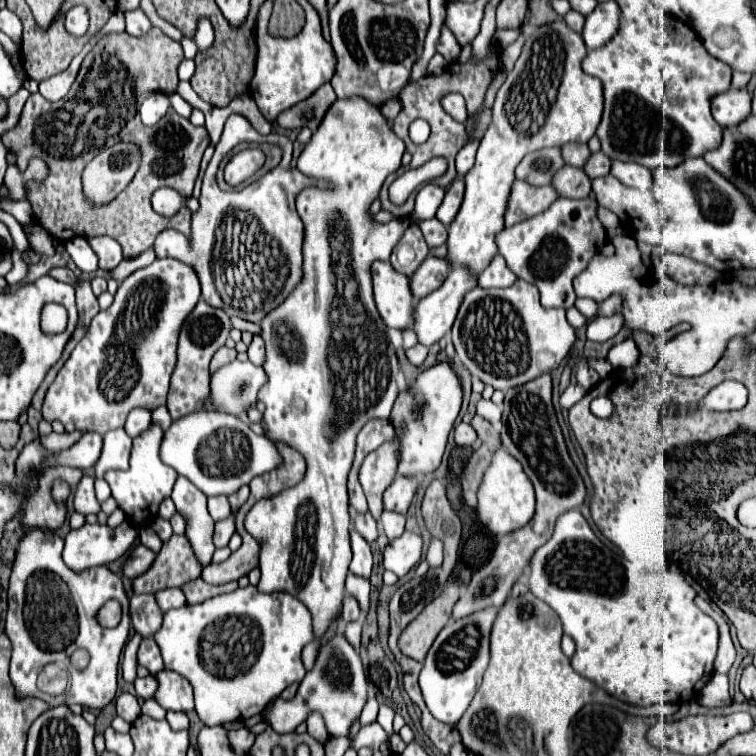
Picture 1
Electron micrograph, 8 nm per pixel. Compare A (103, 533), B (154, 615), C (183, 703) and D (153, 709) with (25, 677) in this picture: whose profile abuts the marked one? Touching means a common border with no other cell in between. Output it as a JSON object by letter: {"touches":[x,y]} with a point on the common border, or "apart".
{"A":{"touches":[72,568]},"B":{"touches":[129,611]},"C":"apart","D":"apart"}

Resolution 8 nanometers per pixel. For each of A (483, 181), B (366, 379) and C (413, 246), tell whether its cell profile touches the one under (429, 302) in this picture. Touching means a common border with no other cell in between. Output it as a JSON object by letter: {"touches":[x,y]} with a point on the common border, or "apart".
{"A":{"touches":[467,269]},"B":"apart","C":"apart"}

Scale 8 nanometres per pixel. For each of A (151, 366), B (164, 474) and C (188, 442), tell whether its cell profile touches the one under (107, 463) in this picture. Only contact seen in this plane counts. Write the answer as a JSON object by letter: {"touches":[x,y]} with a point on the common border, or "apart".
{"A":{"touches":[112,429]},"B":{"touches":[128,461]},"C":"apart"}

